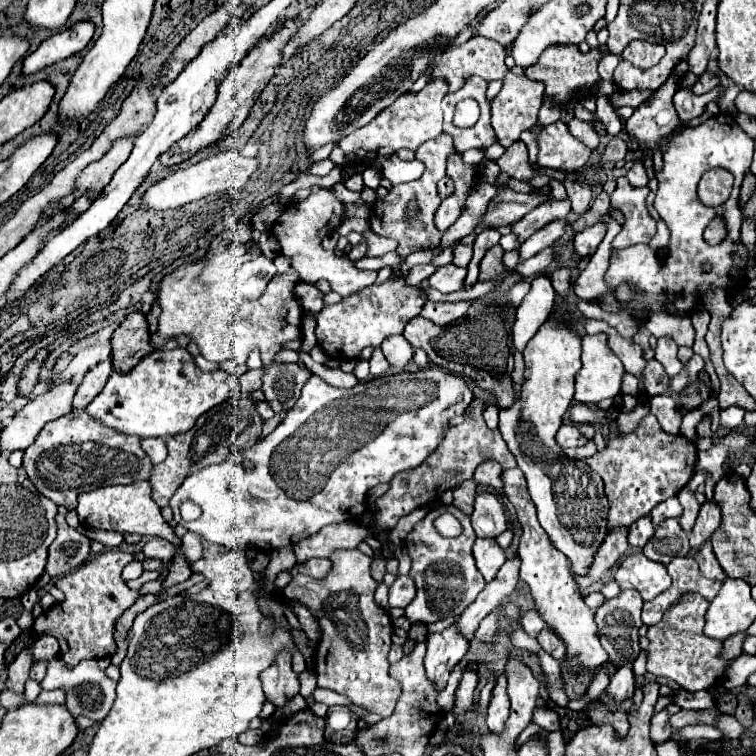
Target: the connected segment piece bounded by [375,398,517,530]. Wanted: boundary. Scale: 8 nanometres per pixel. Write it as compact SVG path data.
M475 398L471 402L471 406L467 408L467 412L473 416L473 420L467 420L467 422L451 428L445 434L443 442L437 446L435 454L431 454L431 458L427 458L427 462L423 462L415 470L405 470L403 474L395 474L395 478L391 480L389 492L377 500L377 518L375 518L377 530L385 530L385 528L391 530L391 528L395 528L395 524L401 516L413 512L415 508L437 502L437 498L445 490L451 490L457 484L461 484L463 480L473 478L477 466L485 460L497 460L503 468L515 468L517 466L517 460L509 452L501 434L497 430L489 430L485 426L483 416L481 416L483 408L485 408L485 400Z

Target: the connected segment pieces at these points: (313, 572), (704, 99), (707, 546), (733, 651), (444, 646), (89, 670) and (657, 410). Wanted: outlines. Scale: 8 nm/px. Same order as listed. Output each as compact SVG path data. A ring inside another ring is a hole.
M315 558L315 560L309 560L309 562L305 562L305 564L297 564L297 566L293 566L291 568L291 572L293 574L309 574L311 578L317 578L317 580L321 580L321 578L325 578L329 572L331 572L331 560L329 558Z
M717 86L715 90L711 90L711 92L703 94L703 96L695 96L695 94L691 92L691 88L679 88L677 94L673 96L673 104L675 104L677 112L679 112L679 120L681 120L683 124L687 124L687 122L691 122L693 118L701 116L703 110L705 110L705 104L711 102L711 100L715 100L721 92L723 92L723 88Z
M705 542L699 548L699 552L695 554L695 560L697 560L697 564L701 568L701 574L705 578L713 578L713 580L721 580L721 582L727 578L727 574L723 574L723 568L719 566L719 562L717 562L717 558L713 554L711 542Z
M737 632L737 634L729 636L729 638L723 642L723 654L725 654L725 658L735 658L735 656L739 656L739 654L743 652L741 646L743 646L745 638L747 638L747 632Z
M453 624L443 632L431 632L427 636L427 656L425 670L427 678L437 684L437 690L447 686L447 678L451 668L467 654L469 640L461 634L461 630Z
M59 656L53 658L49 662L49 668L47 668L47 676L41 680L41 688L43 690L55 690L55 688L61 688L67 696L67 702L65 706L69 708L69 712L73 716L87 716L95 722L101 722L109 708L113 706L115 702L115 688L117 684L105 676L105 672L99 668L97 660L81 660L77 666L67 666Z
M669 394L649 398L649 412L659 420L661 428L669 434L679 434L681 414L677 412L677 402Z

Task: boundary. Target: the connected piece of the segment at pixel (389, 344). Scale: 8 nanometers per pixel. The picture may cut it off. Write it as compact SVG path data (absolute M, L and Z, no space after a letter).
M403 334L385 338L381 344L381 350L385 354L385 358L391 362L391 366L405 366L411 358L413 358L413 346L407 342L407 338Z

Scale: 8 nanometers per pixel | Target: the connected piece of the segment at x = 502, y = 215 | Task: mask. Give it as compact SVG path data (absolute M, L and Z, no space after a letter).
M511 188L499 192L487 206L485 216L481 218L481 226L507 226L523 218L527 212L531 212L539 202L545 202L547 196L541 194L519 194Z

